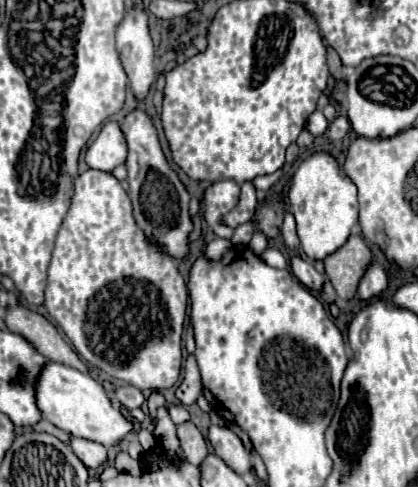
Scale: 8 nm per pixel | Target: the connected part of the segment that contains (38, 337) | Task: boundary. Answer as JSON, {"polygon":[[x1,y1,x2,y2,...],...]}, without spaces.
{"polygon":[[16,305,6,313,6,325,12,333,20,333,38,353,44,353,50,361,64,363,82,373,90,373,88,363,84,363,72,347,58,335,54,325,50,325,40,313,32,313,30,309]]}

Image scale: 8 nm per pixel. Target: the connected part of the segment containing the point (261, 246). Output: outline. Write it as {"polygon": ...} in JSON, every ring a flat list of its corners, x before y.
{"polygon":[[256,231,250,241,249,247,256,255,261,255,268,246,268,238,261,232]]}

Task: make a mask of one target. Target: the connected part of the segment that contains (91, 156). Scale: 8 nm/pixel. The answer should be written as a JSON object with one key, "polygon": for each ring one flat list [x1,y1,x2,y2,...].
{"polygon":[[108,121,96,141,86,151,86,163,92,169,112,171,126,161,126,139,116,121]]}

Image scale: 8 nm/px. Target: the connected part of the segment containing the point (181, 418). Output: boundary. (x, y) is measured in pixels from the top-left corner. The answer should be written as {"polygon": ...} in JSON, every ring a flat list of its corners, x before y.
{"polygon":[[170,405,168,413,170,413,170,417,172,417,174,423,184,423,184,421,190,419,190,415,188,415,188,411,186,411,184,405]]}

